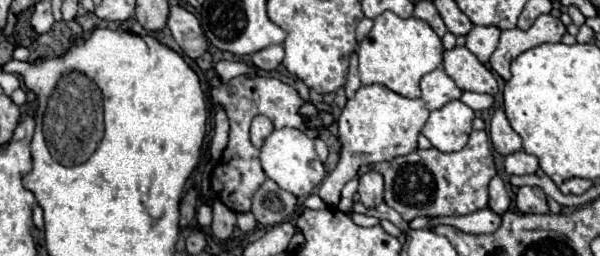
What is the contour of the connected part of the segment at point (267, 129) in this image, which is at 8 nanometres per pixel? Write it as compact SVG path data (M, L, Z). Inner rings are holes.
M255 116L251 122L251 142L255 148L261 148L265 138L273 132L273 122L267 116Z

